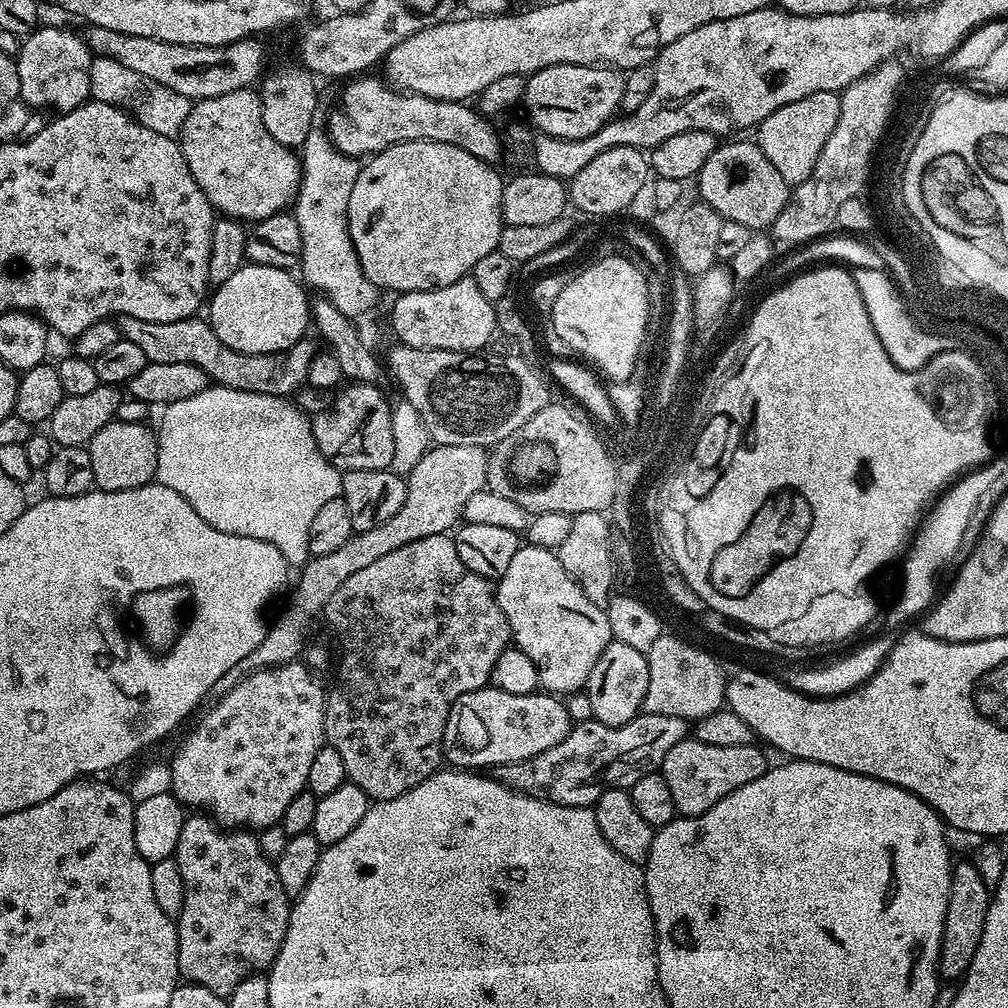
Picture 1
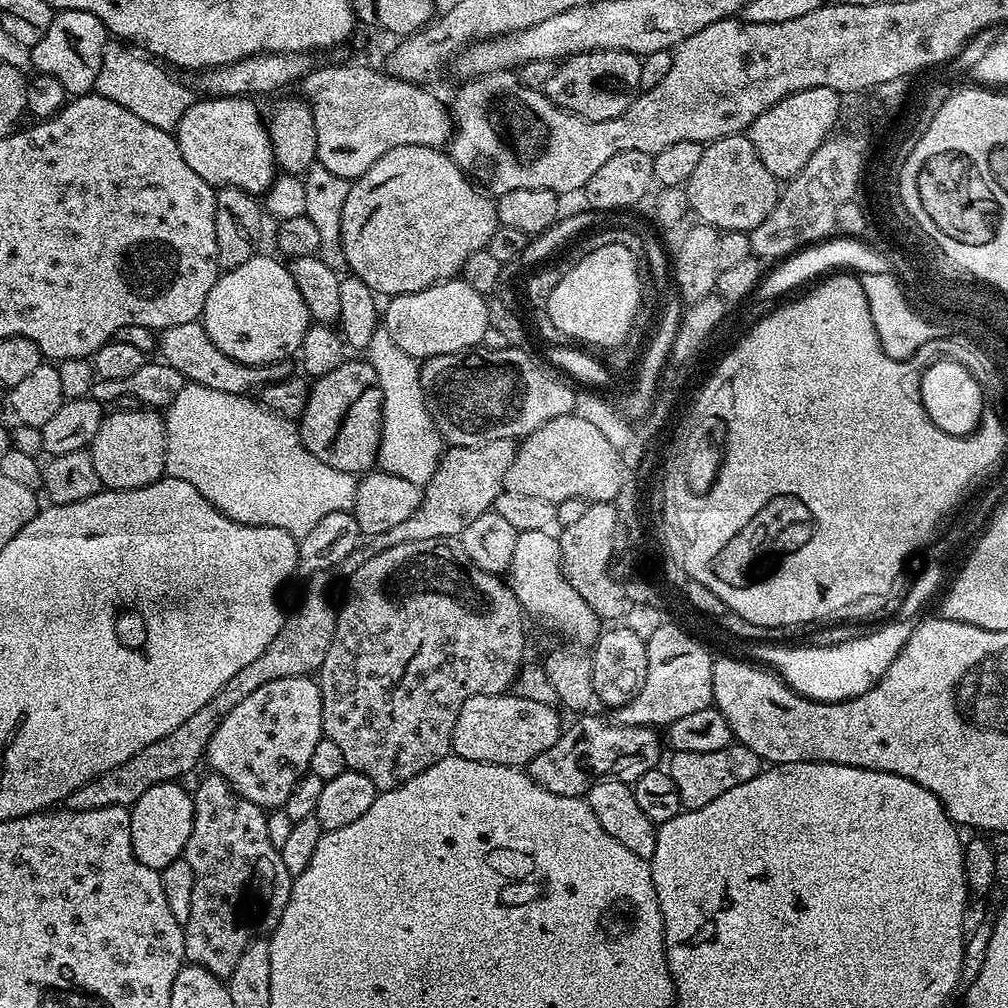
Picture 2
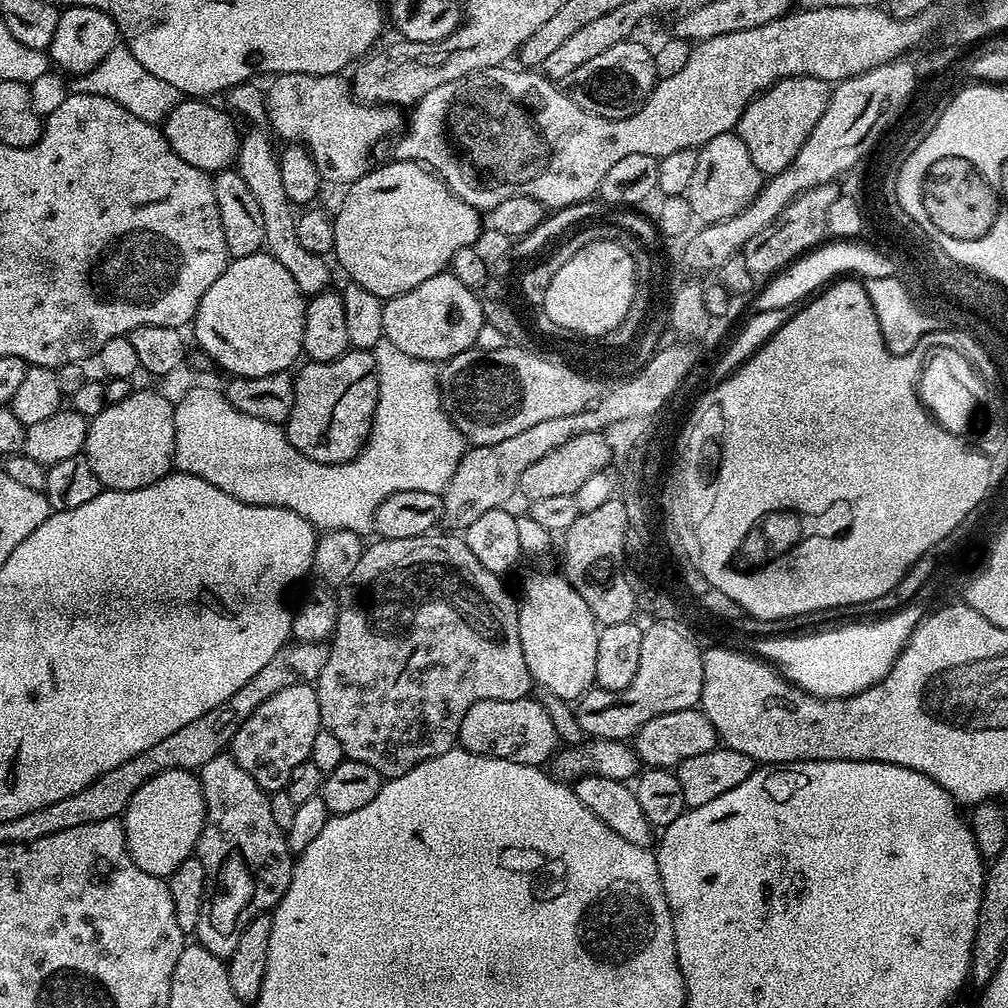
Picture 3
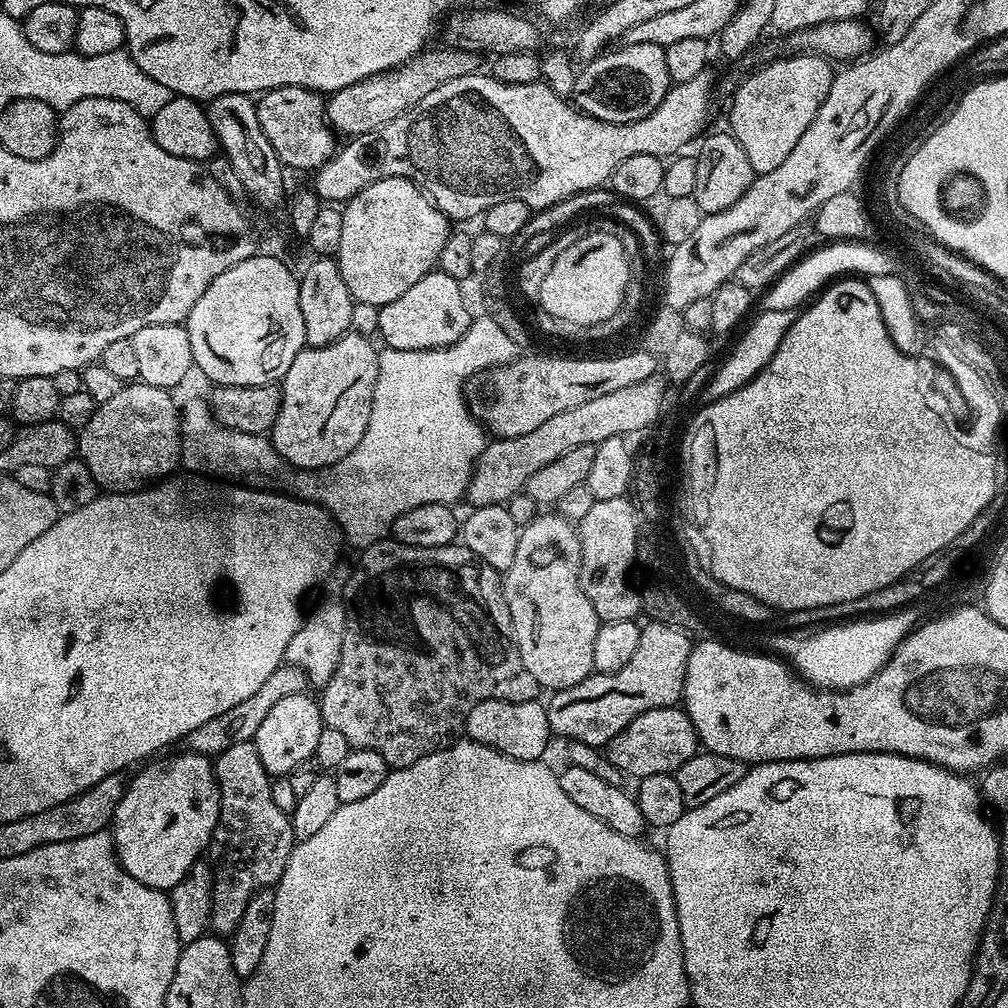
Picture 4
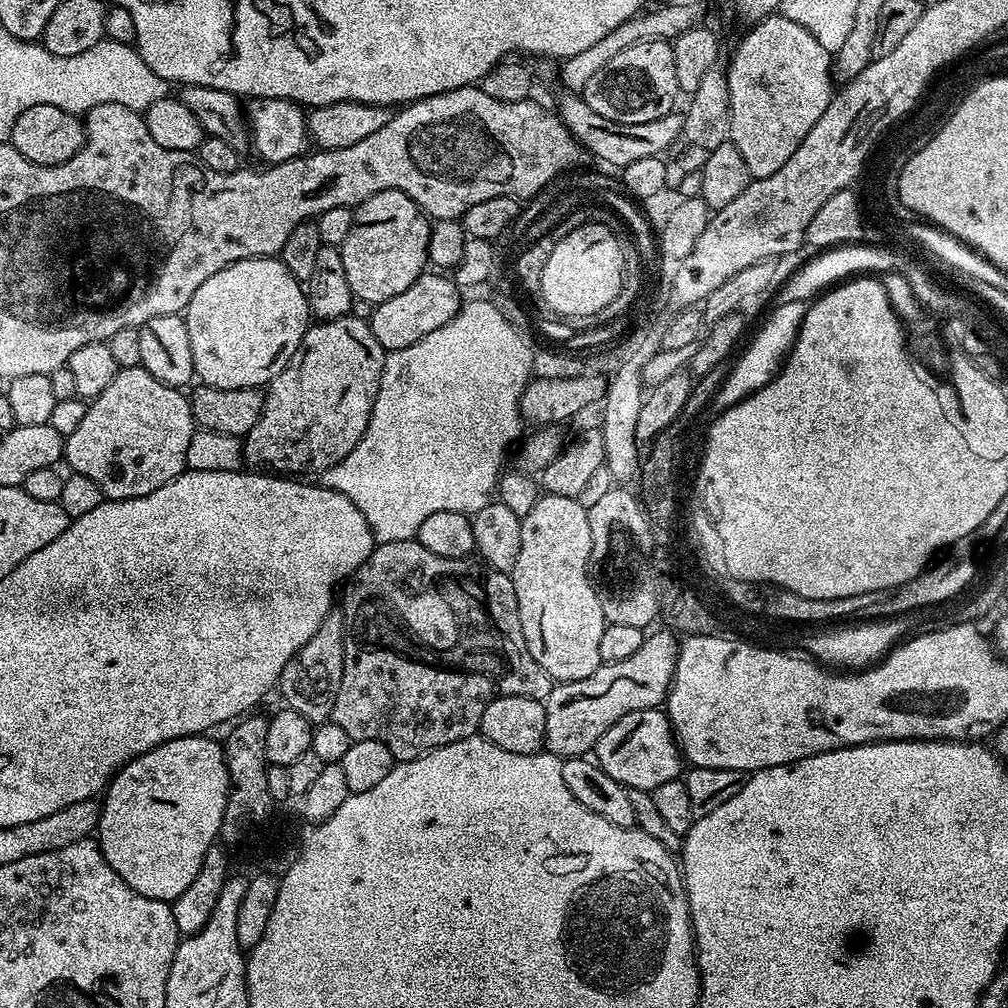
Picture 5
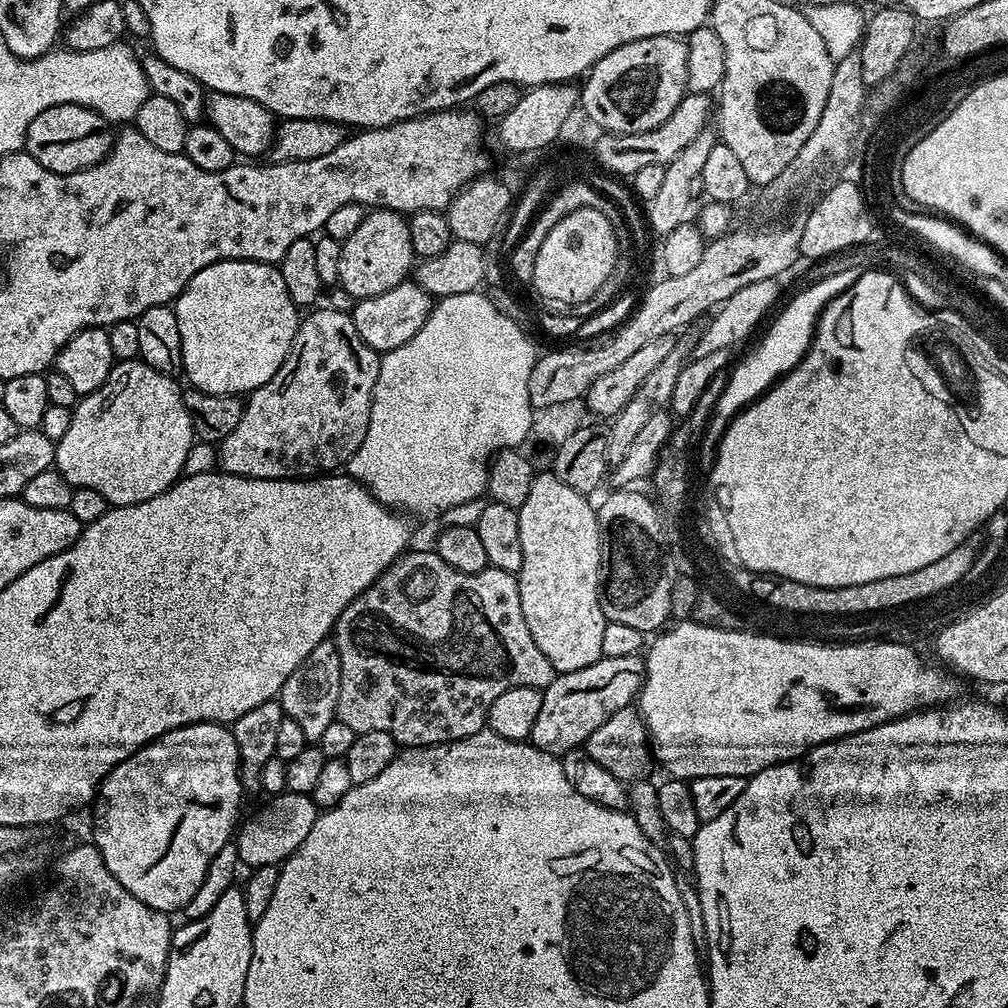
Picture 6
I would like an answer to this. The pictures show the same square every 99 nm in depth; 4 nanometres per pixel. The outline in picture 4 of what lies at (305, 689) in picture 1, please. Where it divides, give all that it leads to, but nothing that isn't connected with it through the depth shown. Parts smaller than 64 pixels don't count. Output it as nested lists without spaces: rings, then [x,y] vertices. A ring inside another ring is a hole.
[[[307,691],[290,694],[290,698],[282,698],[272,709],[270,714],[258,726],[255,738],[256,753],[262,766],[273,778],[287,777],[290,770],[299,764],[307,764],[315,757],[318,746],[318,734],[326,727],[320,716],[320,706],[315,695],[308,696]]]

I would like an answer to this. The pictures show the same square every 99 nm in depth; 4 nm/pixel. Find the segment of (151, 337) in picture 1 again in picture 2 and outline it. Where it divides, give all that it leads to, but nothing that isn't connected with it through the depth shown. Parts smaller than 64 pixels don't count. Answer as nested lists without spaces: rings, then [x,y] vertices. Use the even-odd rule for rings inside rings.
[[[200,320],[182,322],[182,326],[161,328],[158,332],[158,356],[163,363],[174,366],[184,375],[185,381],[201,384],[210,390],[222,390],[222,394],[238,394],[246,396],[255,393],[266,384],[285,380],[290,376],[288,364],[247,364],[230,358],[230,354],[222,354],[218,346],[206,334]]]

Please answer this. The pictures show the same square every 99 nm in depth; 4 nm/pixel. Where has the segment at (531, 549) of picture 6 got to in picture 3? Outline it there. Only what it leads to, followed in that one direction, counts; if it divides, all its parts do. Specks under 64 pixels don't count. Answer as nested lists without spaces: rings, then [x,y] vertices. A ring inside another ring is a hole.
[[[559,571],[536,572],[524,580],[524,597],[518,600],[518,611],[514,621],[520,641],[522,654],[526,658],[526,666],[530,670],[533,681],[541,689],[557,695],[558,698],[575,702],[586,695],[588,689],[596,682],[596,663],[598,662],[598,634],[594,614],[586,602],[582,602],[582,594],[574,590],[574,586]]]

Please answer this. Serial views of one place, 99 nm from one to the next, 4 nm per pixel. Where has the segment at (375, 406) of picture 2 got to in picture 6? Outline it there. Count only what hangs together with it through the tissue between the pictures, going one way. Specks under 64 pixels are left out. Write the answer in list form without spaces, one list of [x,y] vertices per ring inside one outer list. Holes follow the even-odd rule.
[[[329,306],[319,308],[317,307],[315,310],[312,310],[317,310],[317,312],[312,312],[309,316],[305,315],[301,319],[298,330],[294,334],[294,342],[290,346],[288,356],[282,362],[278,374],[274,374],[274,378],[270,378],[270,382],[258,386],[250,393],[247,399],[244,400],[242,418],[238,418],[238,426],[234,426],[234,430],[230,430],[230,434],[226,434],[226,438],[219,441],[219,467],[223,471],[229,472],[231,476],[245,476],[246,478],[254,478],[255,480],[298,480],[301,478],[315,478],[321,474],[332,474],[337,470],[343,469],[358,450],[358,446],[362,446],[362,438],[366,438],[366,430],[370,426],[370,406],[372,405],[374,386],[378,382],[381,353],[376,352],[370,346],[366,346],[366,342],[362,342],[362,338],[358,334],[358,330],[354,326],[354,322],[349,313],[339,312]]]

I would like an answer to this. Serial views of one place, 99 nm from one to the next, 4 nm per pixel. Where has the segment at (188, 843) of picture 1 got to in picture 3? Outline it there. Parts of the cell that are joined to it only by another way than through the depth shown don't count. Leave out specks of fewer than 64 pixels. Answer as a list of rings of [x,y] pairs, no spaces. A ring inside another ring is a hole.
[[[230,754],[215,756],[198,770],[200,785],[206,802],[204,829],[196,843],[195,859],[202,862],[206,881],[204,905],[200,910],[198,926],[194,933],[195,943],[201,944],[210,954],[227,958],[234,954],[242,930],[255,916],[271,913],[276,903],[286,894],[292,877],[294,854],[288,849],[288,838],[285,829],[274,822],[274,813],[270,811],[270,796],[263,788],[238,766]]]

